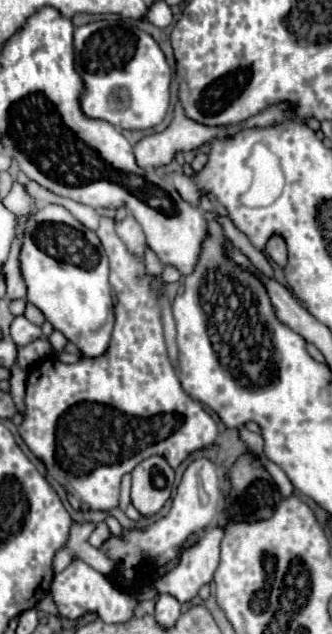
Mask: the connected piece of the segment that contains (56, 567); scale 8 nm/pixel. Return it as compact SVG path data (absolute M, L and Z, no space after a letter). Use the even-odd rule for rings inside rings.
M73 523L69 541L53 557L53 571L55 573L61 573L63 569L67 569L71 561L81 559L87 565L91 565L93 569L97 569L99 573L103 573L105 577L111 577L115 563L103 551L89 545L89 535L95 527L97 527L95 523Z

